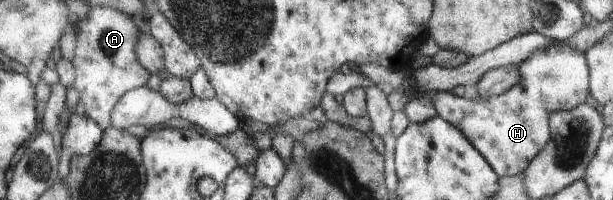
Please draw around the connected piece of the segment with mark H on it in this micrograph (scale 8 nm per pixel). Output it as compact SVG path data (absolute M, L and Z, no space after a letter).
M550 42L545 48L537 49L535 52L530 54L530 57L527 57L519 67L519 72L521 73L521 80L514 85L513 88L510 88L508 92L501 93L500 96L484 96L479 99L470 100L464 97L455 97L450 92L426 92L420 94L417 91L415 86L411 85L411 88L415 89L416 96L428 96L435 105L435 108L438 109L440 117L445 118L447 122L450 122L450 125L457 126L459 130L466 137L470 137L469 141L481 152L482 157L485 157L485 160L489 162L492 168L497 172L497 177L500 179L502 176L515 176L522 174L523 171L528 167L528 164L538 155L538 152L550 141L550 128L549 128L549 115L554 112L561 112L564 110L571 110L577 108L580 104L583 104L586 101L590 101L589 90L589 64L585 57L585 52L574 49L572 46L565 44L564 42Z

